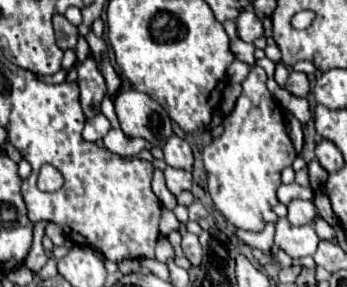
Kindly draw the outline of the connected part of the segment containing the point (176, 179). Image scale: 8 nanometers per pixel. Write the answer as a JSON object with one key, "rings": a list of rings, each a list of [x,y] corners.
{"rings":[[[167,167],[163,173],[165,173],[167,189],[169,189],[173,195],[179,195],[181,191],[185,191],[185,189],[191,189],[191,183],[193,183],[193,179],[191,179],[191,173],[189,173],[189,171]]]}

